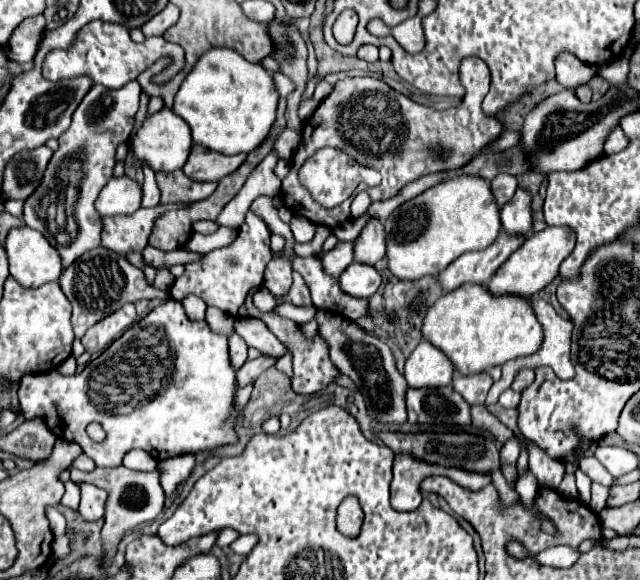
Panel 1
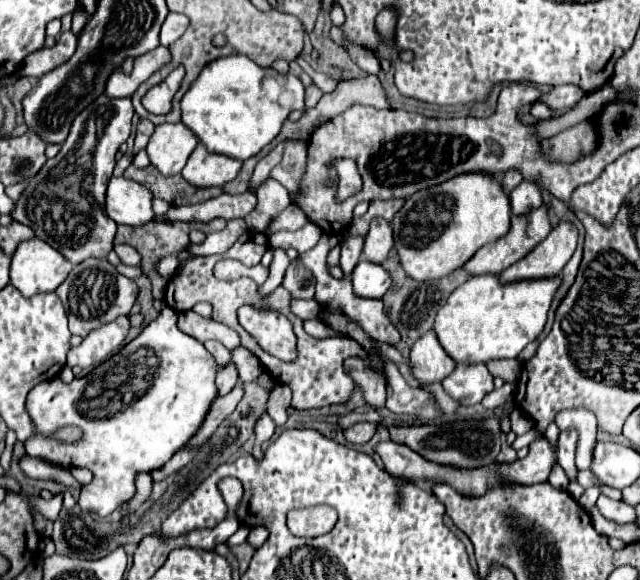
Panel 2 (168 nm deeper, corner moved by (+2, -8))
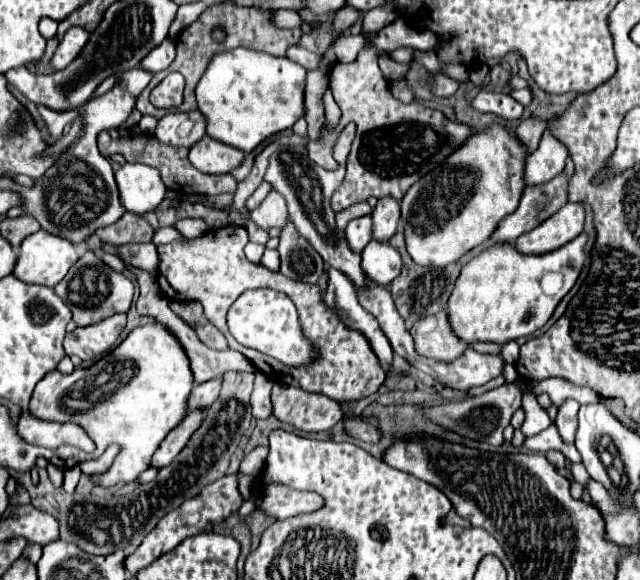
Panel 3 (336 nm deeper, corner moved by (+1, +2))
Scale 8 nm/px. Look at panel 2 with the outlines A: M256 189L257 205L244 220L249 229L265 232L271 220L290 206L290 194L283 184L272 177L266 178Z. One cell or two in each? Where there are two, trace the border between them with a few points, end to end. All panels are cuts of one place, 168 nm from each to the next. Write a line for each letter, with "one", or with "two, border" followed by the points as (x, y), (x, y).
A: one

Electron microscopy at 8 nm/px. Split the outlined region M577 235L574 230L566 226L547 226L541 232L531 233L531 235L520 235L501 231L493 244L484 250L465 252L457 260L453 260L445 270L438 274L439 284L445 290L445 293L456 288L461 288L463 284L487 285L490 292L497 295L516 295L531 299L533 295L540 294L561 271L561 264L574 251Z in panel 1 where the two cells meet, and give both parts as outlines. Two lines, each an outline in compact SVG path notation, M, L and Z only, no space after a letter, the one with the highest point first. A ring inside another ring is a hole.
M547 226L545 230L541 232L531 233L529 235L524 245L516 252L512 253L510 258L502 264L502 267L498 269L494 276L490 278L487 288L490 289L490 292L497 295L516 295L524 297L524 299L531 299L533 295L540 294L540 291L545 289L554 278L557 277L559 271L561 271L561 264L564 262L568 256L571 256L571 253L574 251L576 244L577 235L574 233L574 230L566 226Z
M501 231L493 244L484 250L465 252L453 260L438 274L439 284L445 293L463 284L489 284L490 278L510 258L511 254L524 245L528 236Z

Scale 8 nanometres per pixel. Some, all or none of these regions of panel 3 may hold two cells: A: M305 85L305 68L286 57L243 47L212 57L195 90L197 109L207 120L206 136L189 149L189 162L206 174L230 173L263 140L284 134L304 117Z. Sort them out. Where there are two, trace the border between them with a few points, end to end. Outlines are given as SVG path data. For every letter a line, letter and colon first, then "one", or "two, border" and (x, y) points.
A: two, border (206, 135), (208, 134), (214, 139), (219, 139), (229, 145), (233, 145), (246, 153)

